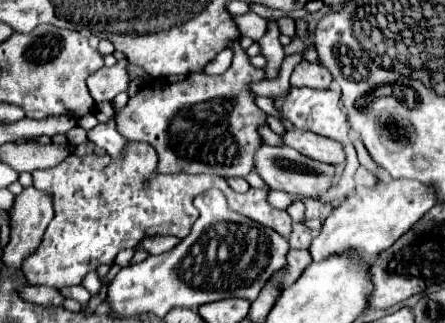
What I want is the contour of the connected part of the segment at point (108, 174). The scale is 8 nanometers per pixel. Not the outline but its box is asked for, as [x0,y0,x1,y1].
[22,142,291,290]

